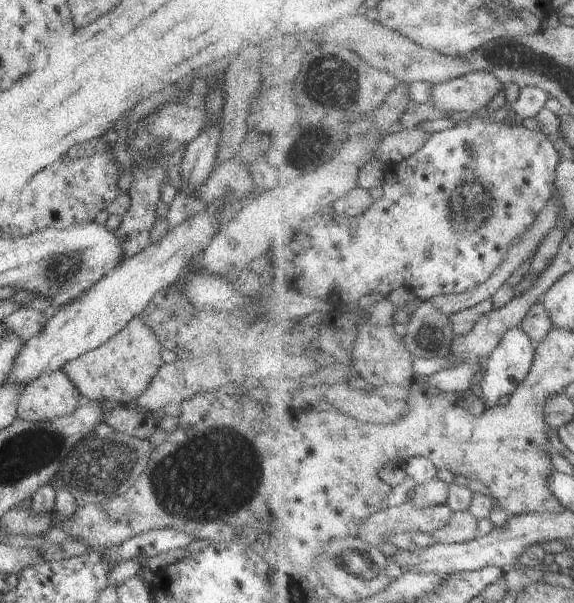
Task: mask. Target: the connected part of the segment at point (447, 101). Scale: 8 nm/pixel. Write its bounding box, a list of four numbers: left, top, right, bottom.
[432,72,505,114]

